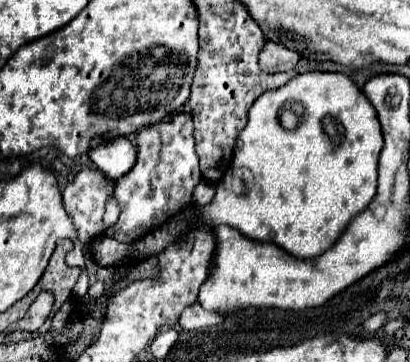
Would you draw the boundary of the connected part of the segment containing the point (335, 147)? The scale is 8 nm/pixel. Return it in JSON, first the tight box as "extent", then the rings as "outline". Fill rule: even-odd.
{"extent":[89,72,383,268],"outline":[[[305,72],[305,74],[299,74],[297,78],[289,80],[285,86],[281,88],[275,88],[275,90],[269,90],[265,92],[263,96],[259,96],[255,100],[255,104],[251,106],[249,110],[249,120],[247,120],[247,126],[241,130],[239,138],[237,138],[237,144],[235,144],[235,154],[233,154],[233,162],[231,162],[231,168],[227,170],[227,174],[223,176],[223,180],[217,184],[217,192],[215,192],[215,198],[209,206],[193,206],[193,208],[187,208],[183,210],[181,214],[173,216],[171,220],[167,220],[163,226],[151,230],[149,234],[145,234],[143,238],[131,242],[131,244],[121,244],[119,240],[113,240],[109,238],[107,234],[99,236],[95,242],[89,244],[89,250],[91,250],[91,258],[99,264],[99,266],[105,266],[105,268],[119,268],[123,266],[125,262],[129,260],[143,260],[143,258],[149,258],[149,256],[157,256],[159,252],[163,252],[163,248],[169,248],[171,244],[179,242],[183,238],[183,232],[195,224],[195,222],[201,222],[209,228],[217,228],[221,224],[227,224],[235,230],[239,230],[241,234],[245,234],[247,238],[253,238],[253,240],[261,240],[261,242],[275,242],[277,246],[281,246],[283,250],[287,250],[289,254],[293,256],[299,256],[299,258],[317,258],[319,254],[323,254],[325,250],[329,250],[337,238],[343,234],[343,230],[347,228],[347,224],[351,222],[353,216],[357,216],[359,212],[363,212],[371,198],[375,196],[375,190],[377,190],[377,158],[379,158],[379,152],[383,148],[383,136],[381,136],[381,124],[379,124],[379,118],[375,114],[375,108],[371,106],[371,102],[367,100],[367,96],[357,88],[357,84],[343,72]]]}

